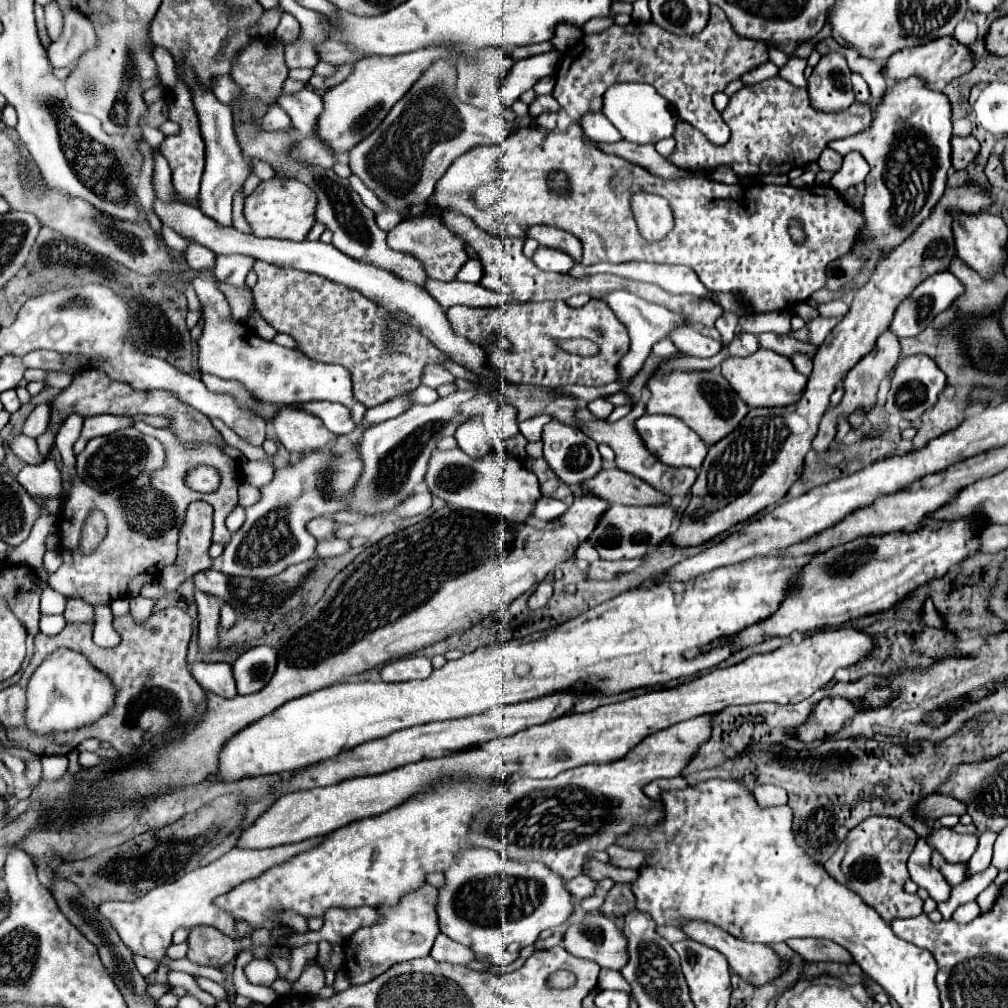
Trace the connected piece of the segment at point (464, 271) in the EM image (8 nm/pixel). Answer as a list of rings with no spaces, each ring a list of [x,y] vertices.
[[[470,258],[462,268],[460,268],[460,272],[458,272],[458,276],[456,276],[456,280],[460,280],[460,282],[480,282],[480,278],[482,278],[482,264],[480,264],[480,260],[478,258]]]

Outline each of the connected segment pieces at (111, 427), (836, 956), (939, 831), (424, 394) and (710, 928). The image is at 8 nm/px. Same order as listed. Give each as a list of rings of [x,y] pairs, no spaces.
[[[92,416],[92,418],[86,418],[84,428],[82,428],[82,436],[74,444],[74,454],[80,454],[88,440],[92,440],[96,436],[112,434],[112,432],[122,430],[122,428],[130,428],[132,424],[134,424],[134,420],[130,416]]]
[[[794,938],[788,940],[788,946],[796,950],[806,960],[828,960],[838,964],[852,964],[852,956],[840,948],[840,944],[832,944],[832,940],[816,940],[816,938]]]
[[[934,828],[926,842],[940,852],[948,862],[966,862],[974,854],[978,846],[978,836],[974,834],[958,834],[952,828]]]
[[[418,386],[414,392],[412,392],[412,398],[416,404],[430,404],[434,400],[438,400],[438,392],[428,388],[428,386]]]
[[[688,920],[688,922],[682,922],[678,924],[678,928],[692,940],[700,942],[700,944],[706,944],[706,946],[712,946],[716,948],[718,952],[722,952],[730,964],[730,968],[740,974],[744,980],[748,980],[750,984],[754,986],[760,986],[764,982],[768,982],[770,978],[778,976],[780,972],[784,972],[786,964],[778,960],[778,956],[764,944],[752,944],[752,942],[744,942],[744,940],[738,940],[734,936],[730,936],[728,932],[724,932],[722,928],[714,926],[714,924],[708,924],[708,922],[702,922],[702,920]]]

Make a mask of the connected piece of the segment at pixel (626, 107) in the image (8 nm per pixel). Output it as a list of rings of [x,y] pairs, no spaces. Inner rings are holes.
[[[614,84],[604,96],[604,116],[620,130],[622,138],[634,144],[656,144],[672,138],[678,124],[676,110],[648,84]]]

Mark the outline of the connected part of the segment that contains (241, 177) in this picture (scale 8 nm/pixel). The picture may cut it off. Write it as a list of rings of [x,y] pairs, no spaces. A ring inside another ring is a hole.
[[[204,88],[196,90],[196,110],[200,116],[200,130],[202,138],[206,142],[206,168],[202,174],[202,188],[200,188],[200,210],[214,218],[218,224],[230,226],[232,224],[232,200],[234,194],[244,186],[248,174],[250,174],[250,164],[242,156],[240,144],[234,134],[234,120],[232,120],[232,110],[230,106],[222,104],[216,100],[214,94],[204,92]]]

